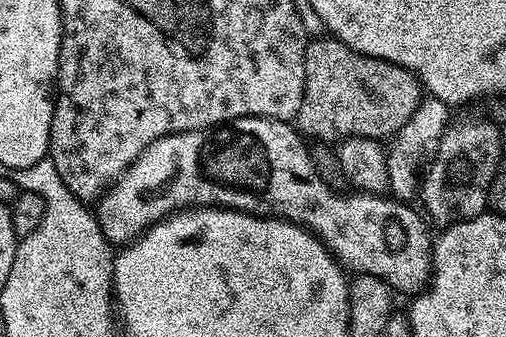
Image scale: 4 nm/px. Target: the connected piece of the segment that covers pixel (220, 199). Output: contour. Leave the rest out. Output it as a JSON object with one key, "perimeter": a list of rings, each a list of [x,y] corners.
{"perimeter":[[[240,118],[237,125],[227,124],[227,134],[219,134],[219,142],[215,142],[215,146],[211,146],[211,150],[207,150],[207,129],[186,130],[180,134],[161,136],[157,140],[153,140],[153,144],[149,144],[149,148],[145,148],[145,152],[141,152],[141,156],[137,156],[137,160],[131,162],[130,168],[120,178],[116,178],[112,185],[107,187],[105,193],[98,199],[97,205],[99,205],[99,210],[97,209],[99,227],[103,235],[107,237],[108,243],[111,244],[116,244],[115,242],[119,242],[118,244],[133,242],[148,226],[153,226],[156,222],[160,222],[161,219],[168,218],[170,214],[178,214],[181,210],[200,206],[217,206],[224,210],[239,210],[242,214],[258,214],[294,222],[295,225],[311,231],[331,251],[331,255],[335,257],[335,261],[340,266],[355,274],[377,276],[387,283],[392,291],[399,293],[400,290],[401,293],[407,294],[406,296],[414,296],[420,293],[428,285],[431,276],[433,238],[432,235],[427,235],[428,223],[425,221],[424,215],[418,209],[415,211],[414,205],[408,204],[406,201],[396,200],[391,196],[362,192],[351,192],[351,195],[347,195],[347,192],[333,190],[329,184],[325,184],[325,180],[321,180],[321,176],[317,176],[317,168],[311,159],[308,143],[301,137],[300,131],[291,122],[277,122],[274,118]]]}

